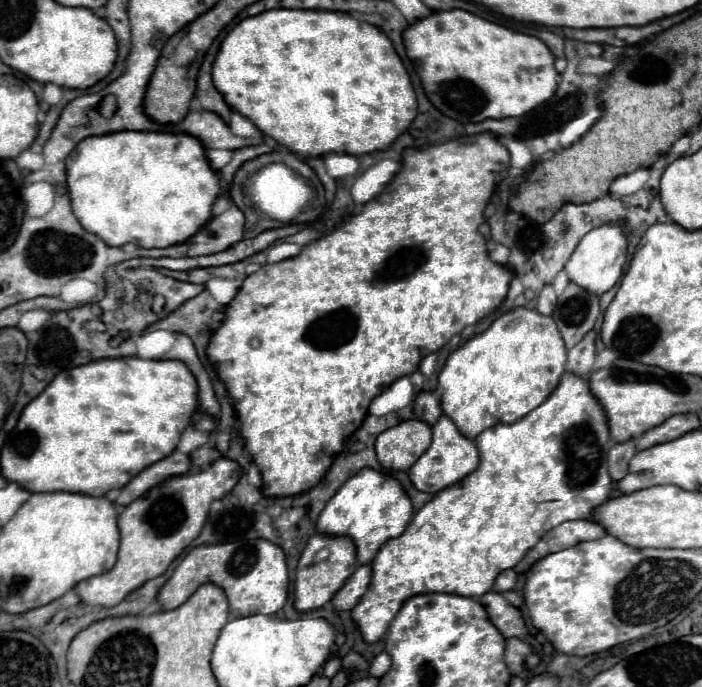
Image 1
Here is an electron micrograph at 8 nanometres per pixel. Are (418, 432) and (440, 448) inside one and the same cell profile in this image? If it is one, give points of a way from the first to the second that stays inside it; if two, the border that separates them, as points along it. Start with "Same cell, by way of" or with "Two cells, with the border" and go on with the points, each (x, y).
Two cells, with the border (408, 471), (416, 463), (416, 460), (428, 450), (429, 445), (432, 443), (433, 425)

